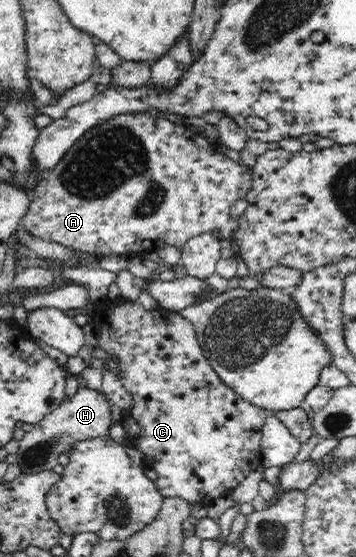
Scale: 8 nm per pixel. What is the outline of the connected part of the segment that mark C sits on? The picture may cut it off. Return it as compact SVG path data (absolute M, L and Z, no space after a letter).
M122 298L94 302L90 314L97 330L97 347L104 349L111 360L117 362L118 380L133 399L133 404L123 410L120 420L126 431L127 444L144 453L147 465L155 469L157 489L165 497L183 498L190 504L199 503L204 507L211 505L217 497L230 495L259 466L259 443L270 411L241 399L221 381L204 356L194 325L185 317L181 317L181 327L171 327L165 313L147 311L141 303Z

